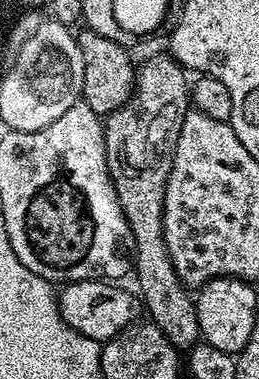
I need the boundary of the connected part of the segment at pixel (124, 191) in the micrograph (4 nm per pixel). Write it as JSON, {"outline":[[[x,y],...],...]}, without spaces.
{"outline":[[[164,55],[164,57],[152,57],[144,66],[142,64],[139,66],[132,98],[113,113],[107,114],[103,122],[106,163],[134,238],[134,277],[136,273],[136,281],[140,284],[138,297],[142,302],[143,312],[144,309],[148,312],[147,320],[156,325],[158,331],[162,331],[162,335],[166,335],[166,339],[170,339],[170,343],[178,351],[187,351],[201,340],[198,311],[193,294],[189,286],[178,279],[178,271],[174,271],[174,263],[164,242],[164,188],[170,175],[174,147],[182,131],[182,119],[189,111],[189,74],[174,58]]]}

